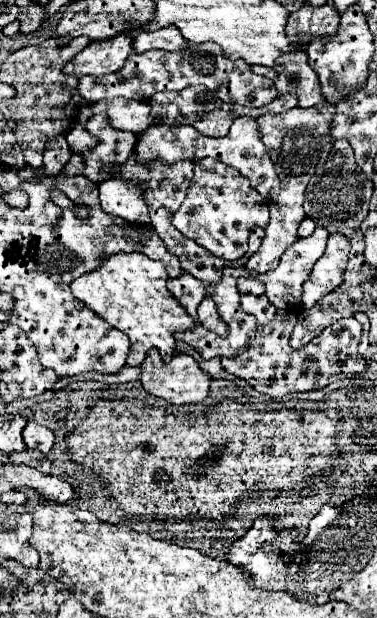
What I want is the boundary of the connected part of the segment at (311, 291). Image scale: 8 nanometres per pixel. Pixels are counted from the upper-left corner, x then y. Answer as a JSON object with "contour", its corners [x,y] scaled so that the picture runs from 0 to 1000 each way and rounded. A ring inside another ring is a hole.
{"contour":[[[875,379],[865,408],[833,427],[822,450],[806,456],[801,498],[828,498],[859,476],[902,463],[923,427],[923,408],[928,408],[928,388],[907,379]]]}

